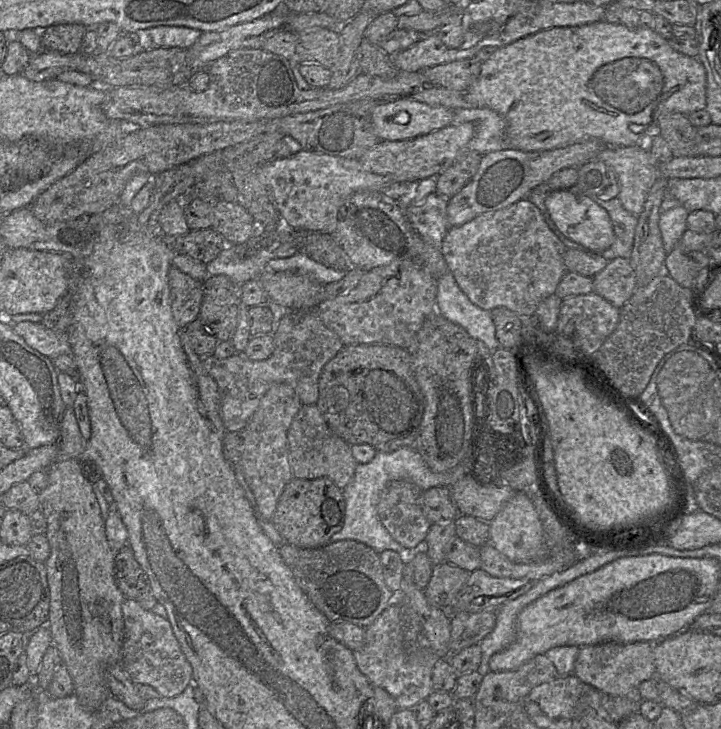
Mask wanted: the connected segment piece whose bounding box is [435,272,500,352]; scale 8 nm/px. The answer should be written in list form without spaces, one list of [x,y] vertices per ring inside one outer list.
[[[450,272],[437,279],[435,309],[437,313],[449,321],[464,328],[472,338],[484,343],[490,352],[500,349],[500,345],[496,338],[495,326],[491,312],[474,305],[461,290]]]

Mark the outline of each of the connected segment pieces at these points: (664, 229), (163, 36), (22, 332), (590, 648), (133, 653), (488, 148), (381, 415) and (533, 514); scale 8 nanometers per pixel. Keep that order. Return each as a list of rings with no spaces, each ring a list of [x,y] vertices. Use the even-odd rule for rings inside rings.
[[[669,195],[664,197],[660,206],[659,228],[667,254],[678,246],[683,233],[688,229],[688,215],[689,211],[676,198]]]
[[[157,26],[136,33],[135,41],[139,43],[139,51],[146,46],[178,47],[188,49],[202,32],[198,29],[183,26]]]
[[[19,322],[12,325],[14,332],[41,354],[54,359],[62,354],[70,354],[70,345],[66,333],[56,333],[41,322]]]
[[[601,643],[579,647],[573,675],[583,683],[613,697],[624,697],[637,693],[643,681],[656,677],[653,655],[654,643]]]
[[[125,598],[122,603],[124,635],[121,666],[136,685],[149,685],[161,697],[171,698],[179,695],[192,683],[192,667],[183,654],[168,618],[163,618],[151,610],[144,609],[136,599]]]
[[[489,108],[452,109],[450,126],[465,122],[474,125],[475,133],[466,151],[475,151],[483,156],[490,152],[508,149],[506,140],[506,121],[503,116]]]
[[[343,346],[321,372],[316,406],[330,430],[350,446],[368,444],[377,452],[391,453],[413,446],[422,422],[425,399],[412,371],[409,351],[390,346]]]
[[[517,492],[489,522],[489,542],[514,563],[541,562],[549,557],[542,523],[527,493]]]

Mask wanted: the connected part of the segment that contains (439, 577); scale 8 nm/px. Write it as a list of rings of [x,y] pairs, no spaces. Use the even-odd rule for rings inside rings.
[[[445,561],[435,565],[424,590],[428,602],[442,610],[450,608],[466,584],[470,573]]]

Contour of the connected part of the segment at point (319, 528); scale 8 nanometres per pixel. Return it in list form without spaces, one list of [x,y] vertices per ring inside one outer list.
[[[322,477],[316,479],[292,478],[278,499],[271,522],[285,543],[299,548],[317,548],[330,543],[331,537],[342,529],[344,519],[345,499],[343,490],[336,486],[333,481]]]

